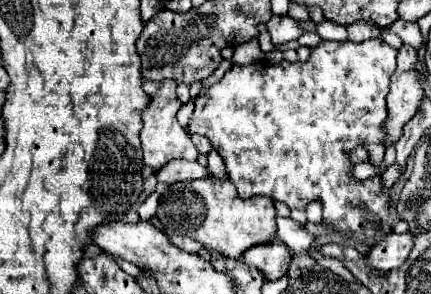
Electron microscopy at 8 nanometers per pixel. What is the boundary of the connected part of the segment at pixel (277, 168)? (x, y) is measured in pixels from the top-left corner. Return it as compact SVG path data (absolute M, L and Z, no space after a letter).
M372 38L372 40L360 42L360 44L350 42L350 40L344 40L344 42L322 40L316 48L312 48L312 54L310 54L310 58L306 62L288 64L284 60L284 62L280 62L276 66L270 64L270 62L254 62L254 64L246 64L246 66L232 66L224 74L224 78L220 82L212 84L208 90L200 92L200 96L194 100L194 112L192 112L190 120L188 120L188 130L190 130L190 134L204 134L212 142L212 148L222 156L224 164L226 164L226 170L228 170L228 176L234 182L234 186L238 188L240 198L252 198L252 196L262 194L262 196L270 196L272 200L285 203L291 210L303 210L305 201L322 200L322 206L324 206L322 222L324 224L332 224L334 232L342 232L346 236L352 236L358 242L366 242L368 246L374 246L378 240L382 240L386 234L392 232L392 228L390 228L390 204L388 204L390 196L388 196L388 192L382 190L380 176L368 178L364 182L356 182L350 176L352 162L348 160L348 152L352 148L356 148L356 146L362 146L362 144L382 142L382 138L384 138L382 124L388 118L386 94L388 94L388 86L390 86L390 76L396 70L396 54L398 54L398 50L384 44L380 38Z

